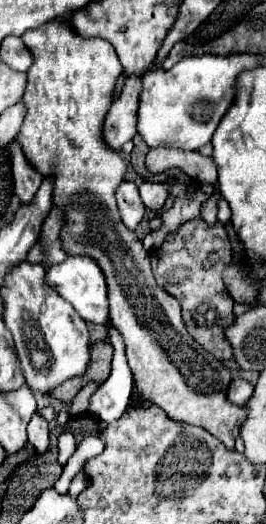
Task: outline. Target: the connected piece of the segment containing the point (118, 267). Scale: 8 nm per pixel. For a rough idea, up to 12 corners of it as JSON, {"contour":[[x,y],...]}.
{"contour":[[69,20],[27,30],[17,138],[71,256],[101,264],[143,398],[233,450],[245,408],[121,222],[101,140],[123,72]]}

